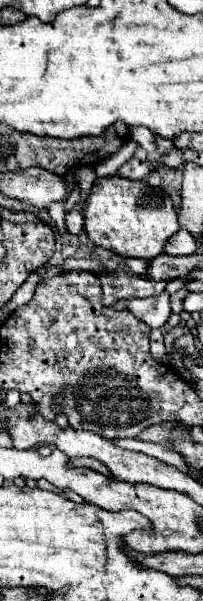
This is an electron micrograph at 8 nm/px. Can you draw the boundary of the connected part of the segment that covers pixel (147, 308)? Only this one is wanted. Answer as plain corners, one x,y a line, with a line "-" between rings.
167,292
159,294
159,298
135,298
133,302
127,302
127,308
149,328
163,328
171,314

